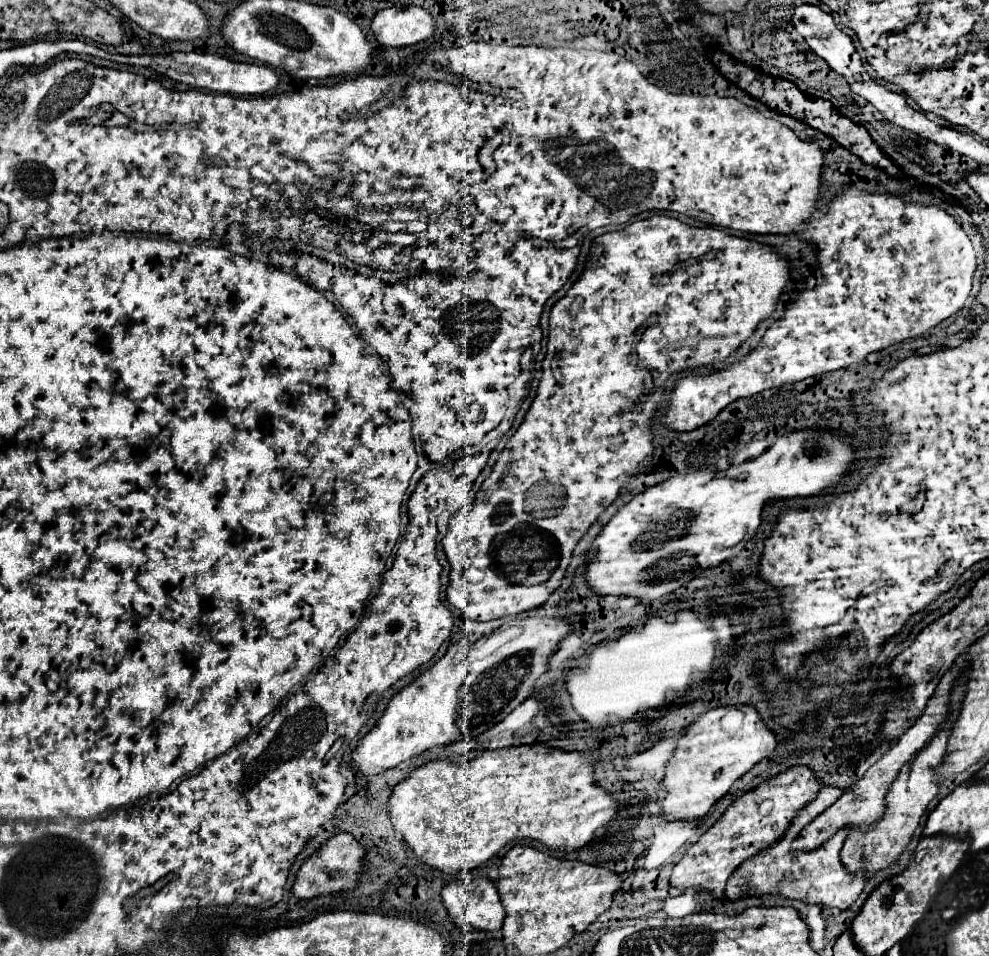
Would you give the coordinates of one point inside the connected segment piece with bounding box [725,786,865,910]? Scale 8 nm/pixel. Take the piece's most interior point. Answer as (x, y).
(819, 877)

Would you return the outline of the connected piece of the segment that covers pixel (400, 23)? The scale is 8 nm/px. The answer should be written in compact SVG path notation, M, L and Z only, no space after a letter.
M419 6L413 8L387 8L375 14L371 30L383 46L413 46L433 36L435 20Z

